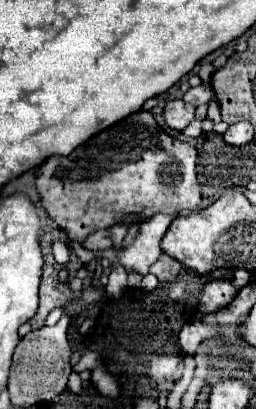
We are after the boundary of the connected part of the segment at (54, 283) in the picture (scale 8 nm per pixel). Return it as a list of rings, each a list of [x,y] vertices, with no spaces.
[[[54,228],[54,230],[46,230],[42,236],[40,236],[40,248],[42,248],[42,254],[44,254],[44,268],[42,268],[42,280],[40,280],[40,306],[38,306],[38,312],[30,318],[30,326],[36,330],[36,328],[42,328],[44,326],[44,320],[46,316],[58,308],[58,306],[64,306],[68,304],[74,296],[72,296],[72,290],[58,280],[58,272],[62,270],[62,266],[54,260],[52,256],[52,242],[56,238],[62,238],[62,240],[68,240],[66,232],[60,230],[60,228]]]

